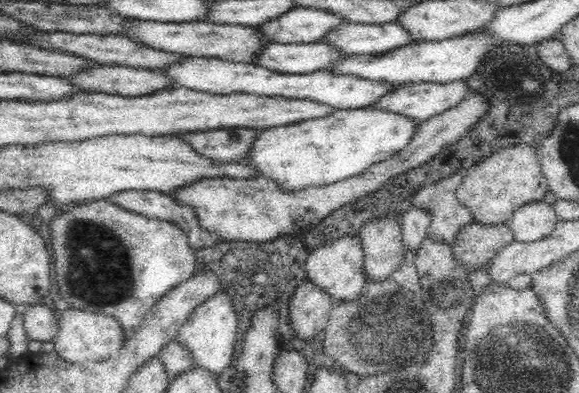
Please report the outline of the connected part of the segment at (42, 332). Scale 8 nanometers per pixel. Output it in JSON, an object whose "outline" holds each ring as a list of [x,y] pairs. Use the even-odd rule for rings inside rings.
{"outline":[[[42,303],[29,305],[24,314],[26,336],[33,341],[49,341],[59,330],[58,318],[55,313]]]}

